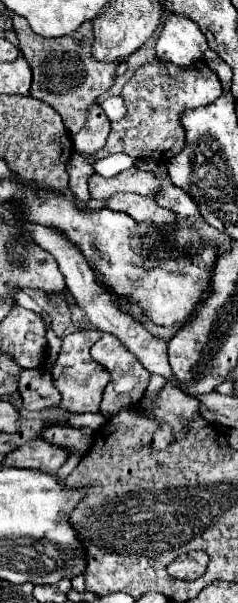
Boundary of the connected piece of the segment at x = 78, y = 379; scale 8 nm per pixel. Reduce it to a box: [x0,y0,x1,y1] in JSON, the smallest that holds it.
[53,330,109,412]

